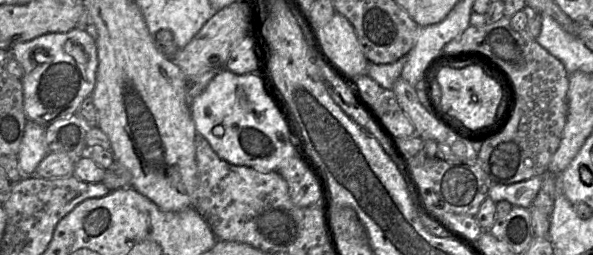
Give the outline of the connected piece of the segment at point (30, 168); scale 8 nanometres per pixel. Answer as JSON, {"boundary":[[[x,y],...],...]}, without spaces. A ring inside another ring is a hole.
{"boundary":[[[28,120],[25,124],[24,135],[18,153],[21,179],[34,176],[38,165],[48,153],[45,128]]]}

